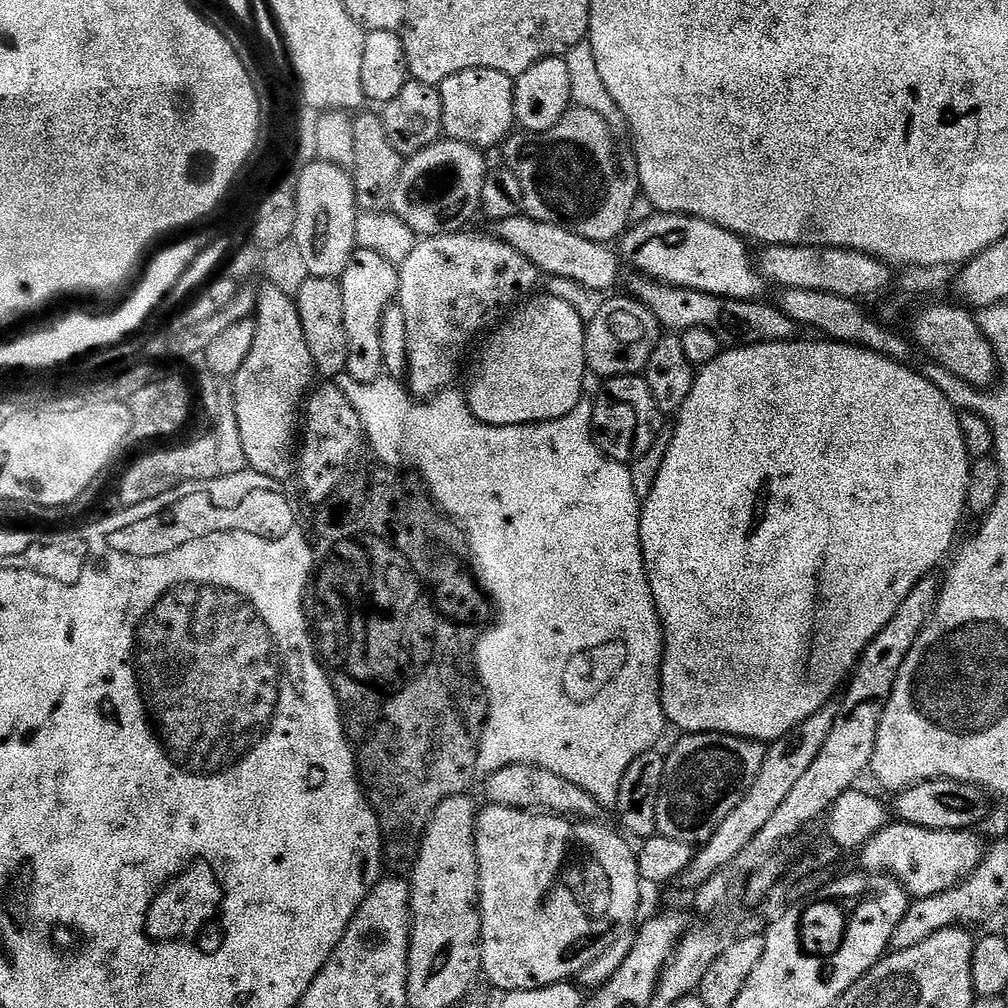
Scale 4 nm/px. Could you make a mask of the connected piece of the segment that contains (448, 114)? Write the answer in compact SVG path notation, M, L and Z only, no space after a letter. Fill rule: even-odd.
M466 68L450 74L439 85L444 111L444 123L453 137L467 140L477 146L496 144L513 131L514 80L509 73L496 68Z

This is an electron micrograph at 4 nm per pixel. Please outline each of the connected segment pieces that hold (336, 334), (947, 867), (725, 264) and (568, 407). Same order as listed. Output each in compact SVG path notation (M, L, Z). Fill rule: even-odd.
M309 274L294 295L300 312L305 340L313 356L315 371L324 378L336 378L348 366L348 335L346 334L346 310L342 310L342 290L339 279Z
M892 822L863 845L859 853L860 860L865 864L865 869L878 874L887 873L889 868L901 880L899 883L909 893L913 892L913 897L933 896L959 884L980 865L986 844L985 841L980 841L976 834L975 831L959 828L930 830L913 824Z
M656 210L651 214L653 216L646 217L641 224L633 223L618 240L619 255L625 261L632 260L634 267L644 271L641 273L645 277L739 300L755 300L765 295L766 280L744 245L747 244L745 237L684 212Z
M540 295L525 299L495 329L497 332L488 342L476 354L473 353L472 362L469 361L466 389L468 404L472 407L473 414L484 424L536 424L541 420L554 420L570 414L574 406L583 401L584 378L588 375L585 317L580 317L579 310L560 296Z

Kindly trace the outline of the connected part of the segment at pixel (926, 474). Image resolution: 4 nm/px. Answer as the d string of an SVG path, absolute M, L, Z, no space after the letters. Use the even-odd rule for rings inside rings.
M816 338L820 340L769 340L762 344L745 343L744 348L732 348L729 352L721 351L695 373L693 389L684 404L680 405L675 417L676 429L672 432L672 441L668 448L672 452L688 452L688 480L692 484L700 484L700 500L684 484L676 484L676 472L672 468L664 468L656 476L652 489L648 492L648 500L643 501L640 513L640 541L644 551L644 561L648 567L648 575L652 582L652 596L656 599L656 608L660 611L660 619L664 625L664 670L662 673L662 695L664 698L664 714L669 721L677 720L684 730L707 730L710 732L728 732L732 736L746 736L752 740L771 742L782 734L794 730L798 722L806 722L810 714L822 710L833 699L832 695L841 691L842 685L853 675L854 669L860 663L860 655L877 634L894 618L898 606L906 602L910 590L923 578L929 575L944 560L948 551L953 551L952 543L956 540L956 531L960 528L960 519L966 516L968 507L968 479L972 469L972 460L967 452L967 442L963 436L961 413L952 404L934 382L928 380L923 371L915 372L908 368L907 363L892 360L869 348L860 348L857 344L845 344L831 338Z

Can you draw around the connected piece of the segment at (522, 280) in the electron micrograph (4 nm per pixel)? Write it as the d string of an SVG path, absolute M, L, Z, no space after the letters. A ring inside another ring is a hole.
M452 230L428 234L417 239L410 254L398 264L400 270L398 303L406 316L408 335L406 384L412 395L417 398L431 398L443 393L447 389L444 387L455 378L460 363L465 363L472 339L487 324L495 325L509 309L519 305L525 298L531 297L537 291L536 283L542 279L542 273L536 263L501 239L499 235L491 236L488 232L448 231Z

